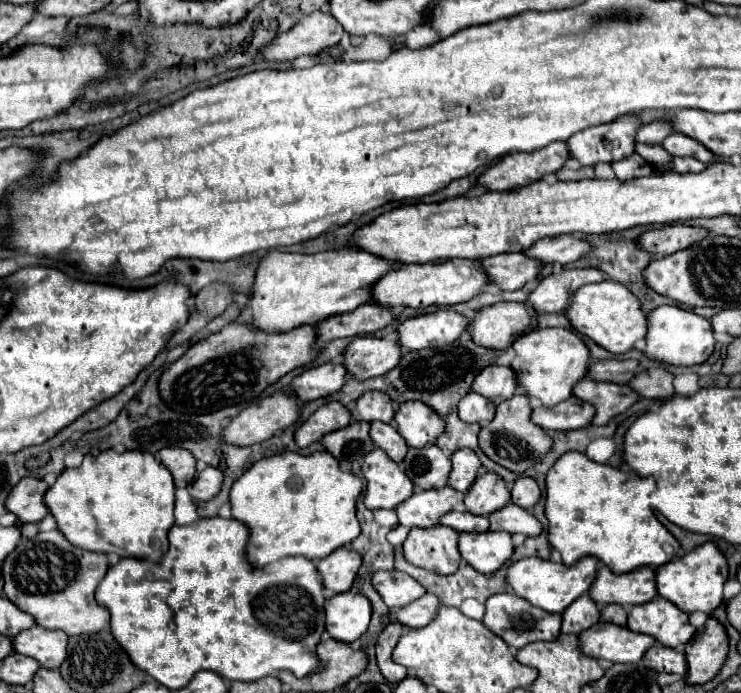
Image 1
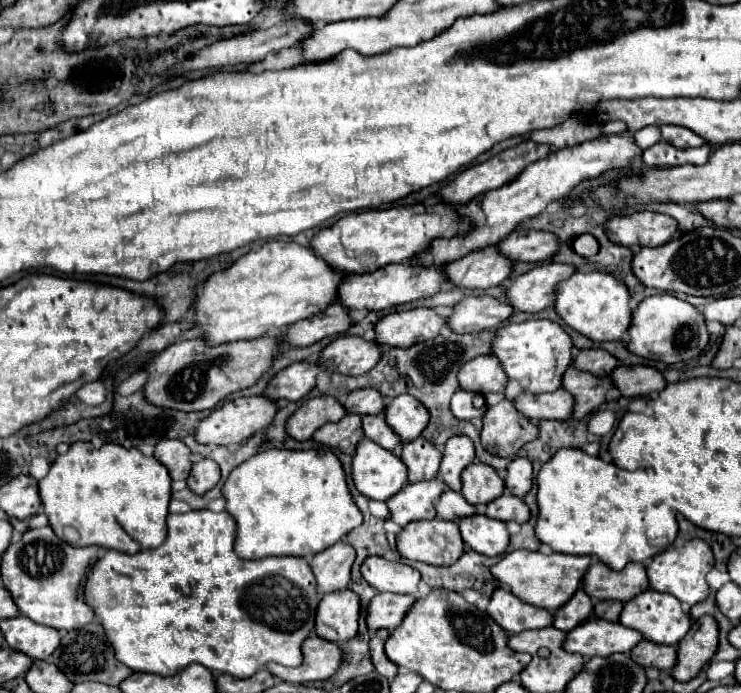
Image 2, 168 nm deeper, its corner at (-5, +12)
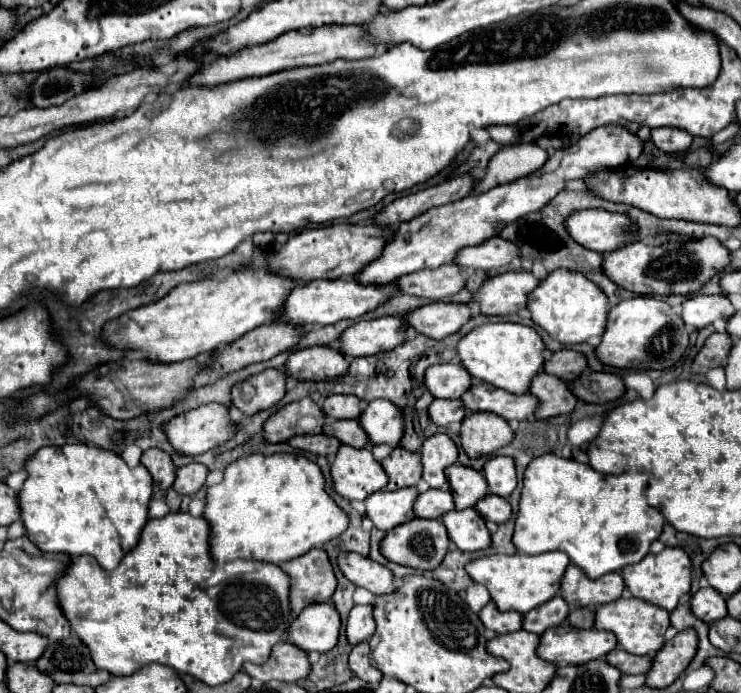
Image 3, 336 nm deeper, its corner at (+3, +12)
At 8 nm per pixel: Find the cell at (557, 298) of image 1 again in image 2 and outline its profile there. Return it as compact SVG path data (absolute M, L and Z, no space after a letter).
M540 264L512 280L504 294L506 302L520 312L540 312L554 304L554 286L572 274L574 268L568 264Z

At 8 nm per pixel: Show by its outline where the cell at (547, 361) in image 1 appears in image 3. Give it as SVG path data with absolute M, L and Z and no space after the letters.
M508 322L484 324L480 328L474 328L458 342L458 356L464 368L474 378L482 382L490 382L498 388L516 394L530 392L532 378L544 370L544 360L546 360L544 352L546 352L546 344L532 326L508 324Z

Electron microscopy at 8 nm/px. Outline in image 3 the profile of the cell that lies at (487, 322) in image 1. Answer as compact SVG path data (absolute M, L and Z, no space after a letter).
M434 302L408 314L408 326L424 336L442 340L458 332L472 318L470 306L460 302Z

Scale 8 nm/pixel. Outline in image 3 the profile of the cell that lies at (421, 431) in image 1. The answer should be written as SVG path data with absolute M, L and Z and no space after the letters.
M390 400L368 402L358 422L372 444L388 444L396 448L400 436L404 436L404 414Z

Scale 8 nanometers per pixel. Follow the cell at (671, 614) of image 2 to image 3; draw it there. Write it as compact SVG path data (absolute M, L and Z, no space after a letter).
M626 596L626 598L620 598L616 602L604 604L596 610L596 628L612 630L618 638L618 644L630 654L654 656L664 646L664 634L670 626L668 616L670 616L670 612L656 606L656 604L650 604L650 602L634 598L634 596Z

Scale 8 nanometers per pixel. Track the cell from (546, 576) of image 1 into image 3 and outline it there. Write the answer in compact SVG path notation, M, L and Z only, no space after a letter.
M548 552L548 554L514 554L514 556L504 556L504 554L494 554L494 556L484 556L466 566L466 572L470 578L478 584L484 584L494 600L494 604L500 610L516 610L516 612L530 612L532 608L548 602L554 598L560 590L560 576L564 576L570 560L564 552Z

